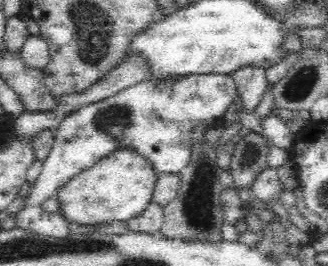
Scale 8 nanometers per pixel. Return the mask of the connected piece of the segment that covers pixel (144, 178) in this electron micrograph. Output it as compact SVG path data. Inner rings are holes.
M117 150L89 167L57 190L58 214L67 223L87 228L93 224L109 223L109 220L125 224L139 216L149 201L153 201L153 188L159 174L153 173L149 162L143 161L133 151Z

